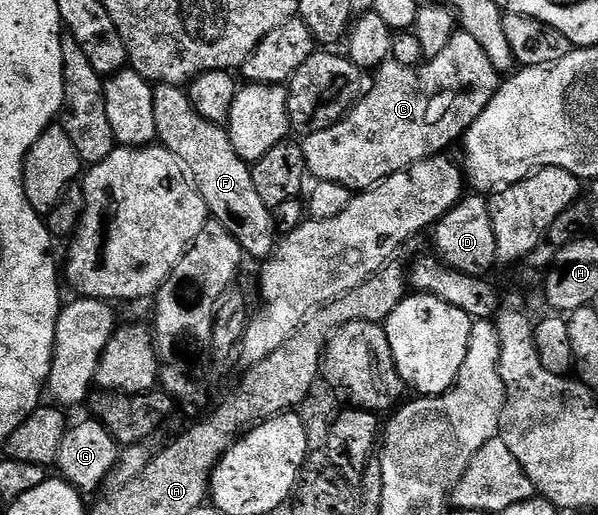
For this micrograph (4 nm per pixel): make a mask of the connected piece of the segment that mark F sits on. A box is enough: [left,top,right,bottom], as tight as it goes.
[153,84,279,258]

